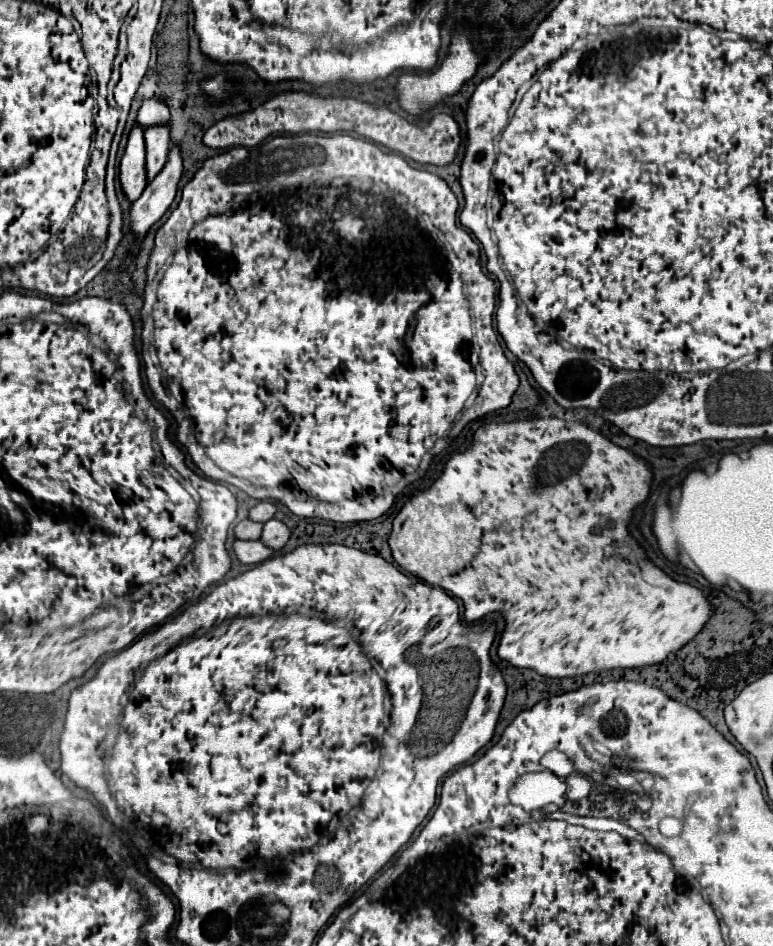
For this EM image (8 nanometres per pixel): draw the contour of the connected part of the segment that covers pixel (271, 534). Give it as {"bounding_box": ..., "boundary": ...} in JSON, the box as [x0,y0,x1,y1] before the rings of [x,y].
{"bounding_box":[258,520,290,550],"boundary":[[[268,520],[268,522],[264,524],[264,532],[260,534],[258,540],[260,540],[264,546],[268,546],[268,548],[278,550],[278,548],[282,548],[282,546],[288,542],[288,538],[290,538],[290,532],[288,532],[288,528],[286,528],[282,522],[278,522],[278,520]]]}

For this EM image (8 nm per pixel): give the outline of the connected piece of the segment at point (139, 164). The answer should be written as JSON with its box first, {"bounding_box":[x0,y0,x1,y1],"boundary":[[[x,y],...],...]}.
{"bounding_box":[120,124,146,202],"boundary":[[[136,124],[128,136],[128,146],[120,160],[120,186],[128,202],[140,198],[146,188],[146,168],[144,168],[144,132]]]}

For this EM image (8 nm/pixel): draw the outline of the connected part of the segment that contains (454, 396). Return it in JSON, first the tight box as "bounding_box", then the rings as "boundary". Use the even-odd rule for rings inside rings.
{"bounding_box":[140,132,518,522],"boundary":[[[304,132],[294,136],[272,136],[264,148],[236,146],[202,162],[196,174],[184,184],[180,204],[156,232],[154,248],[146,268],[144,308],[140,312],[142,320],[148,320],[148,332],[152,332],[152,336],[140,336],[140,342],[148,386],[156,402],[170,410],[176,418],[176,440],[184,444],[194,466],[206,478],[232,484],[256,500],[282,502],[296,516],[324,518],[332,522],[374,520],[392,506],[394,498],[406,486],[426,474],[432,460],[432,456],[426,456],[426,452],[432,448],[448,448],[460,436],[466,424],[510,406],[518,388],[518,376],[512,364],[508,366],[510,360],[504,356],[498,340],[492,340],[492,336],[496,336],[492,326],[496,288],[492,278],[482,272],[478,244],[466,230],[456,226],[456,210],[458,200],[440,176],[412,168],[400,154],[384,152],[370,140],[350,134],[326,136]],[[274,162],[316,164],[274,172]],[[476,380],[478,398],[470,408],[464,408],[466,400],[476,388]],[[162,392],[172,396],[174,402],[164,402]],[[198,450],[208,456],[210,466],[200,466],[198,456],[202,454],[198,454]]]}

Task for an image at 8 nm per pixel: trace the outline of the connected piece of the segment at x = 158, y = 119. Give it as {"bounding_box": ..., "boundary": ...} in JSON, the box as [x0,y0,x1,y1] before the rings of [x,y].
{"bounding_box":[136,98,170,128],"boundary":[[[152,98],[152,100],[144,100],[140,110],[138,110],[138,118],[136,122],[142,128],[148,128],[152,124],[166,124],[170,120],[170,110],[164,102]]]}

